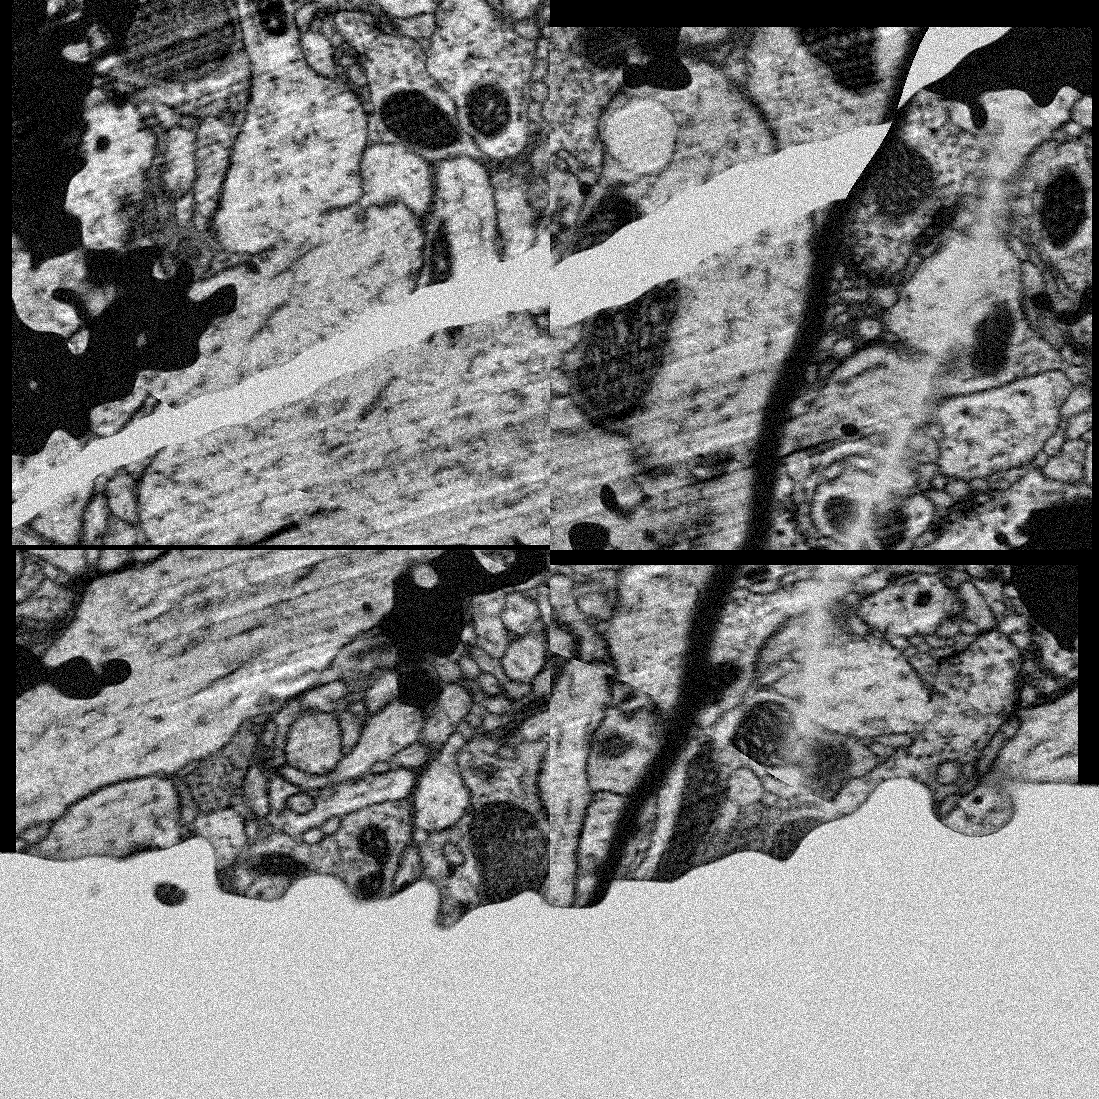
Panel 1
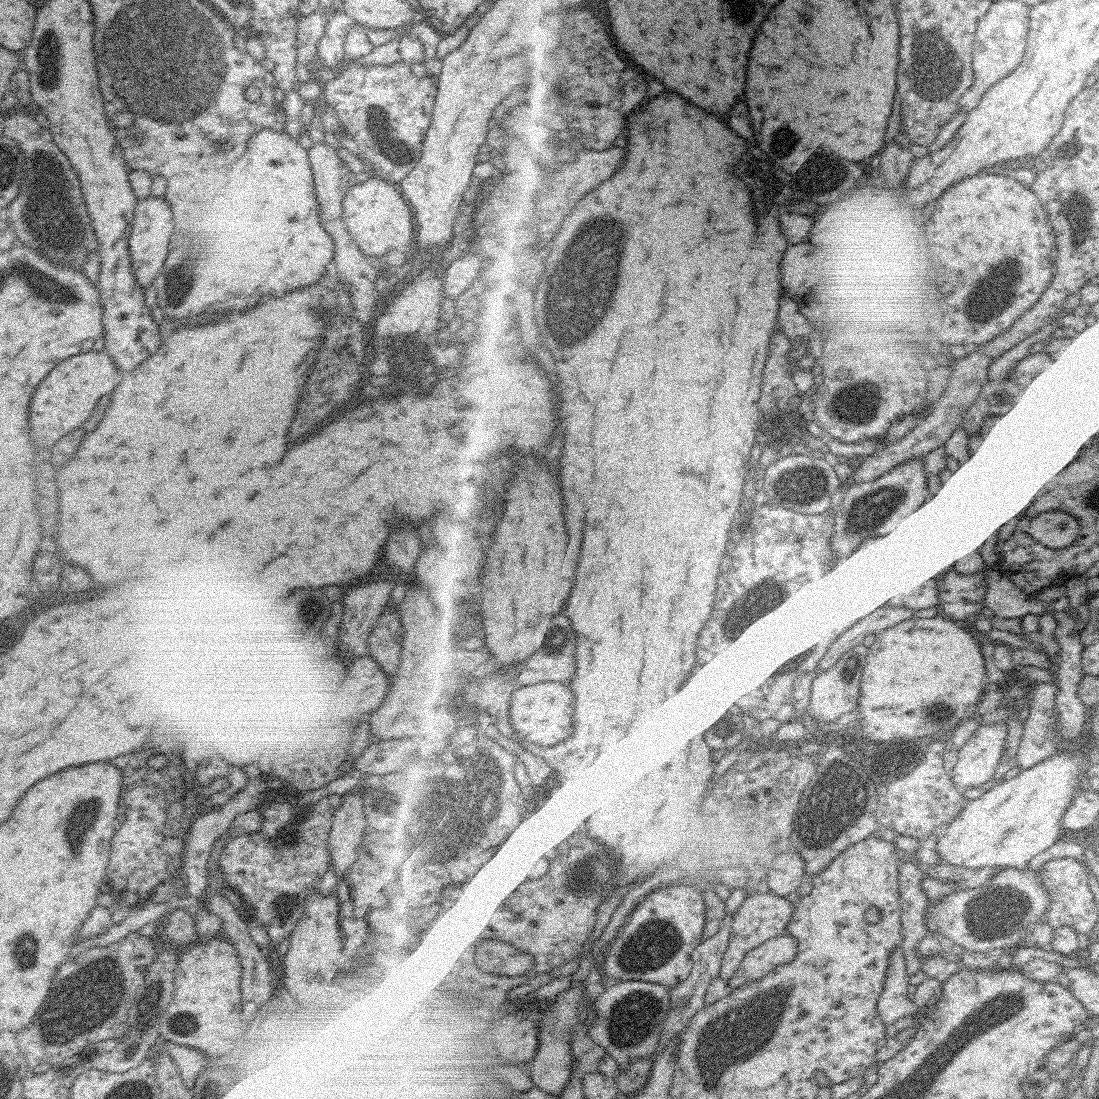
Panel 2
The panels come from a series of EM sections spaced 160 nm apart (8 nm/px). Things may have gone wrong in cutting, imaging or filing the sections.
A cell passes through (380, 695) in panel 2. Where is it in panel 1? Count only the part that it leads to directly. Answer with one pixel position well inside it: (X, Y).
(397, 727)

